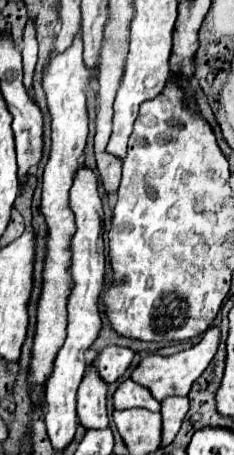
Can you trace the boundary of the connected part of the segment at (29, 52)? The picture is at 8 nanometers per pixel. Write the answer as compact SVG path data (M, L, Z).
M29 17L23 35L23 85L33 95L33 69L37 63L37 39L35 39L35 19Z

